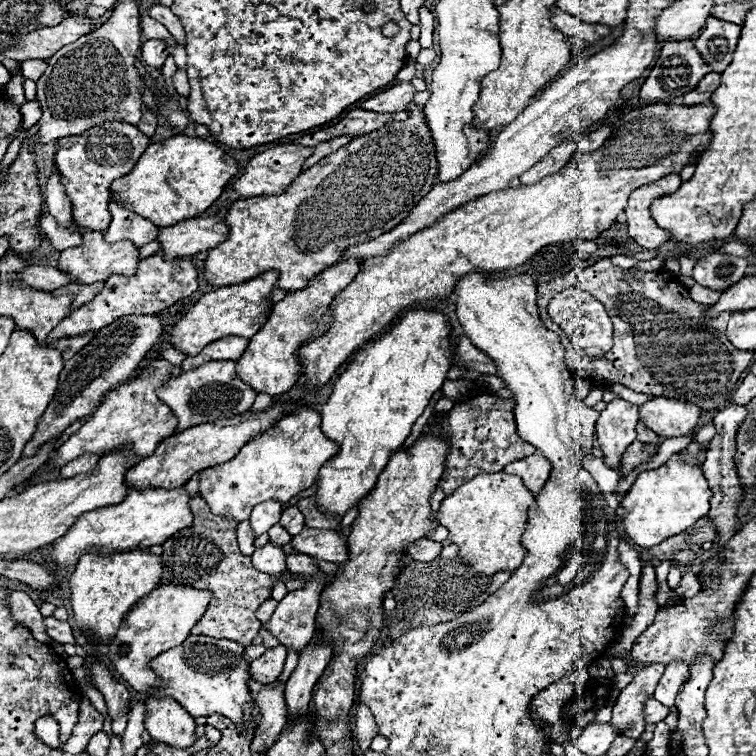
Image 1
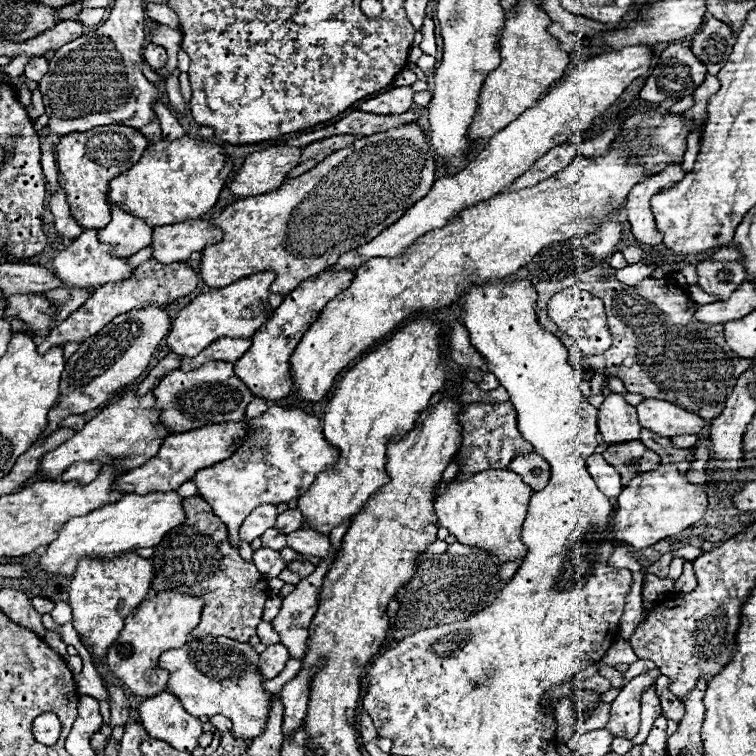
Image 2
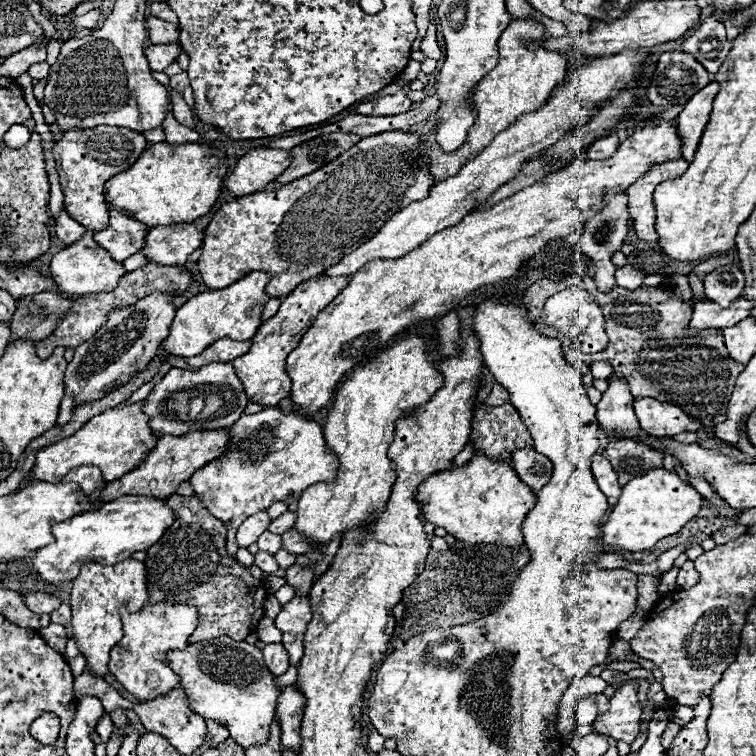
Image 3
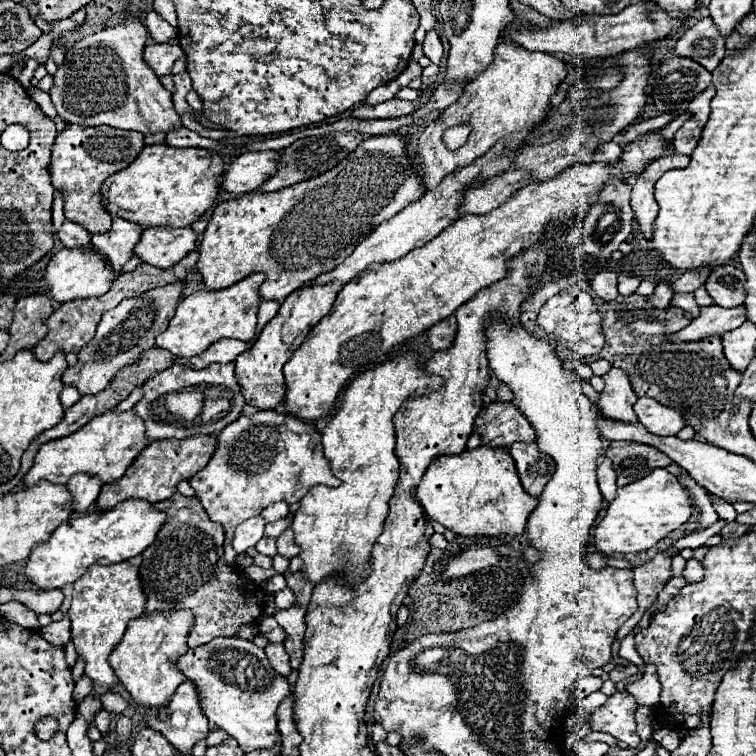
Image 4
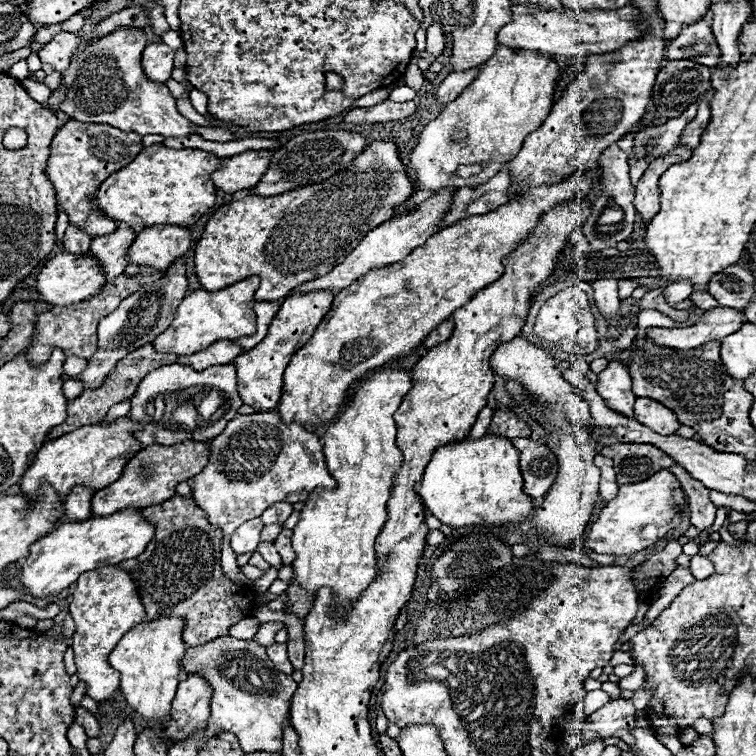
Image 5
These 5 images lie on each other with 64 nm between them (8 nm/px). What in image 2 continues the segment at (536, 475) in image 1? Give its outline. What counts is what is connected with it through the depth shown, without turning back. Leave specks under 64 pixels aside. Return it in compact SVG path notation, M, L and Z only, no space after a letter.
M532 452L526 456L516 456L512 460L512 464L508 466L510 472L516 472L524 478L524 482L536 492L542 490L548 484L550 478L550 466L548 462L542 457Z

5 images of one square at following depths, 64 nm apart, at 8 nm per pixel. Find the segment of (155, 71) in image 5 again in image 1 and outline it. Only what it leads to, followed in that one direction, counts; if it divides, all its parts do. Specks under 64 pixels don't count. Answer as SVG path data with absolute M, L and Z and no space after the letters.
M146 40L142 44L142 60L152 68L162 68L168 58L168 50L164 40Z

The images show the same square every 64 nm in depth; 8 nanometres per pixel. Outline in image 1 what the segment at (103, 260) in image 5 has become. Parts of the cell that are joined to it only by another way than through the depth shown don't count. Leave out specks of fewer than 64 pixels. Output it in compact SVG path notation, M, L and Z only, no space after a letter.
M114 200L108 204L108 210L112 214L112 222L110 222L110 226L106 230L106 236L104 236L108 242L130 240L130 242L134 242L136 248L142 248L144 244L154 240L160 232L160 228L156 224L138 216L136 212L130 212L130 210L122 208Z

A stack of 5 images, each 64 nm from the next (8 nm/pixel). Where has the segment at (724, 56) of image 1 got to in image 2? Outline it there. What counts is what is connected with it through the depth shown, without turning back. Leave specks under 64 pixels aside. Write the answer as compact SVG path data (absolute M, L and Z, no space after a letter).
M708 16L700 34L694 36L690 48L708 66L710 74L718 74L726 64L734 44L736 44L736 32L732 32L728 24Z

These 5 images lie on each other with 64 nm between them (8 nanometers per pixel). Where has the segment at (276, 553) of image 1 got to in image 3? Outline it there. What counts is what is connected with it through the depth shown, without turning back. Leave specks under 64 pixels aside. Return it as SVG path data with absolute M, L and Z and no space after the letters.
M258 550L258 552L254 554L254 564L256 564L262 572L266 572L266 574L274 574L274 572L278 570L278 562L276 562L274 554L270 554L270 552Z

